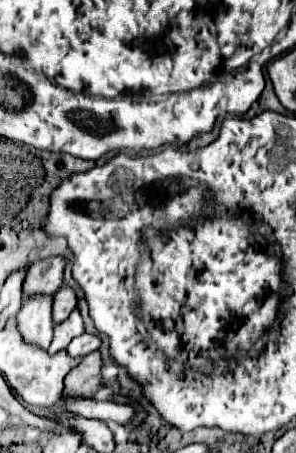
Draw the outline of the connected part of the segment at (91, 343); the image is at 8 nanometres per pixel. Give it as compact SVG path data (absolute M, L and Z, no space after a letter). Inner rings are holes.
M83 332L81 336L77 336L77 338L71 340L71 344L67 346L67 352L71 356L87 356L89 352L99 350L99 346L101 346L101 338L99 336Z

